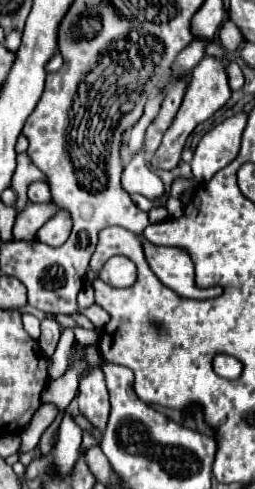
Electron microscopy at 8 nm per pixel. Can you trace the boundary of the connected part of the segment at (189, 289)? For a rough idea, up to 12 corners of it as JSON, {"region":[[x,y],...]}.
{"region":[[144,246],[154,274],[179,296],[205,300],[220,286],[198,288],[194,264],[180,248]]}

